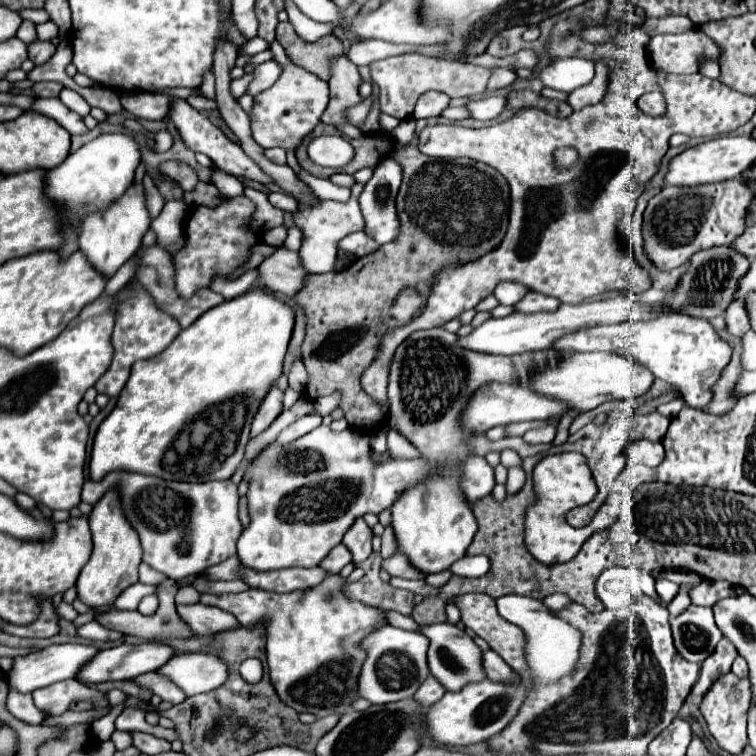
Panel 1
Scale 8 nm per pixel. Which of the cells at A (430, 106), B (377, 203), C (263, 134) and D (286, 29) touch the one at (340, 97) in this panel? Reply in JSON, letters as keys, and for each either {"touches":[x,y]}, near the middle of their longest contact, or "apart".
{"A":"apart","B":"apart","C":{"touches":[327,103]},"D":{"touches":[330,66]}}

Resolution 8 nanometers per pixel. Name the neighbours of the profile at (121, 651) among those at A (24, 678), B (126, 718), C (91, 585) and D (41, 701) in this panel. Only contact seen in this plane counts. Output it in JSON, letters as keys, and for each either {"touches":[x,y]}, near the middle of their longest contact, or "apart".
{"A":{"touches":[86,663]},"B":"apart","C":"apart","D":{"touches":[80,681]}}

